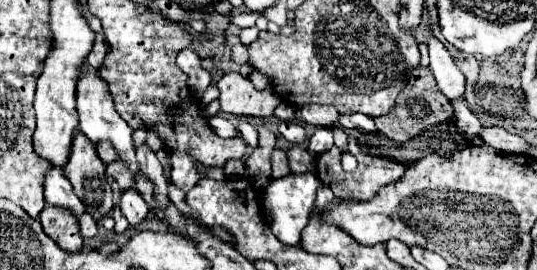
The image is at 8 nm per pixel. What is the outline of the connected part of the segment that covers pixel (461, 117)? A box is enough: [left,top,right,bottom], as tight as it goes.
[453,99,481,137]

